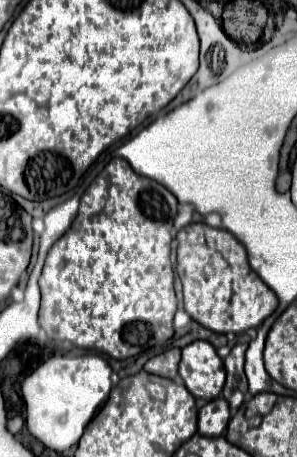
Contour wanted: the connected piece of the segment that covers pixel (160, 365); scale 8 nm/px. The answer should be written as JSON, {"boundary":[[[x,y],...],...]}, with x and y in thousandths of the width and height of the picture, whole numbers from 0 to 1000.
{"boundary":[[[569,761],[569,766],[556,766],[556,770],[515,779],[515,783],[481,801],[481,810],[502,814],[502,818],[529,818],[529,823],[549,823],[549,827],[596,832],[596,827],[603,827],[603,818],[596,818],[603,788],[609,788],[609,766],[603,766],[603,761]]]}

